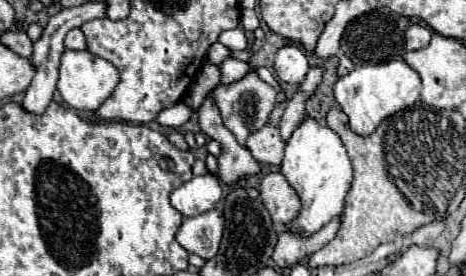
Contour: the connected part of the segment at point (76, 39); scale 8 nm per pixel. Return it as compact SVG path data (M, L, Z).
M73 28L67 32L65 46L69 50L85 50L85 34L81 32L81 28Z

